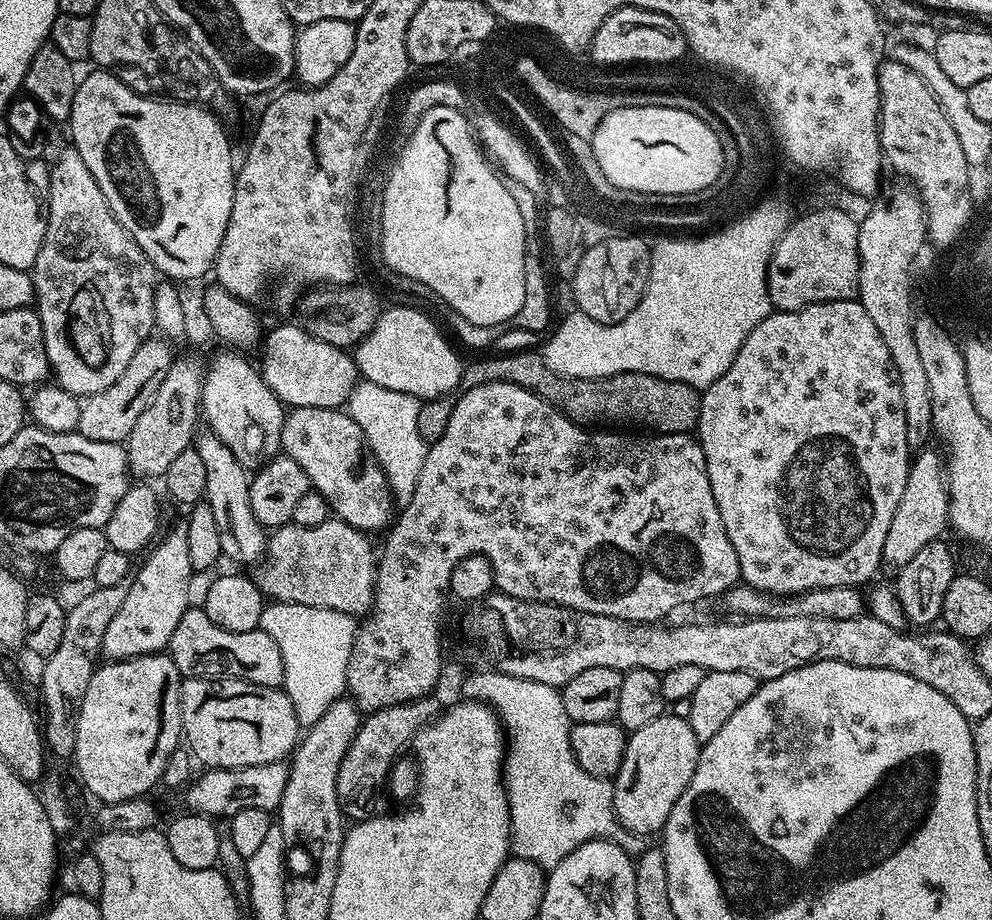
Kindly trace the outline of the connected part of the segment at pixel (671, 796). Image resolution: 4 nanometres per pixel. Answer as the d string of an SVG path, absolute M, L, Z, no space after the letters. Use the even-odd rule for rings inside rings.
M675 714L662 715L650 722L650 726L642 726L637 732L631 733L612 789L612 809L616 811L619 827L645 838L651 837L651 832L659 833L670 818L670 810L674 810L674 802L682 798L686 786L690 786L690 778L694 778L701 747L702 742L694 734L694 730L690 730L687 719Z

